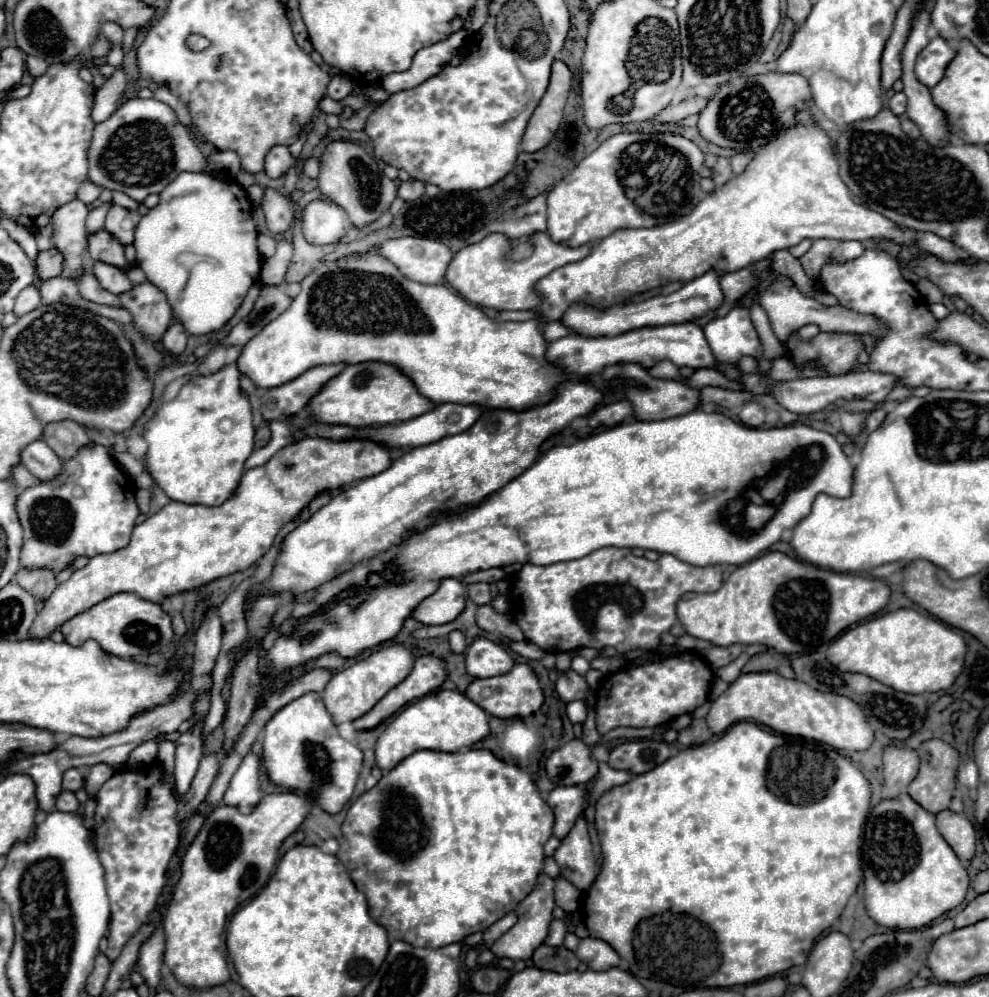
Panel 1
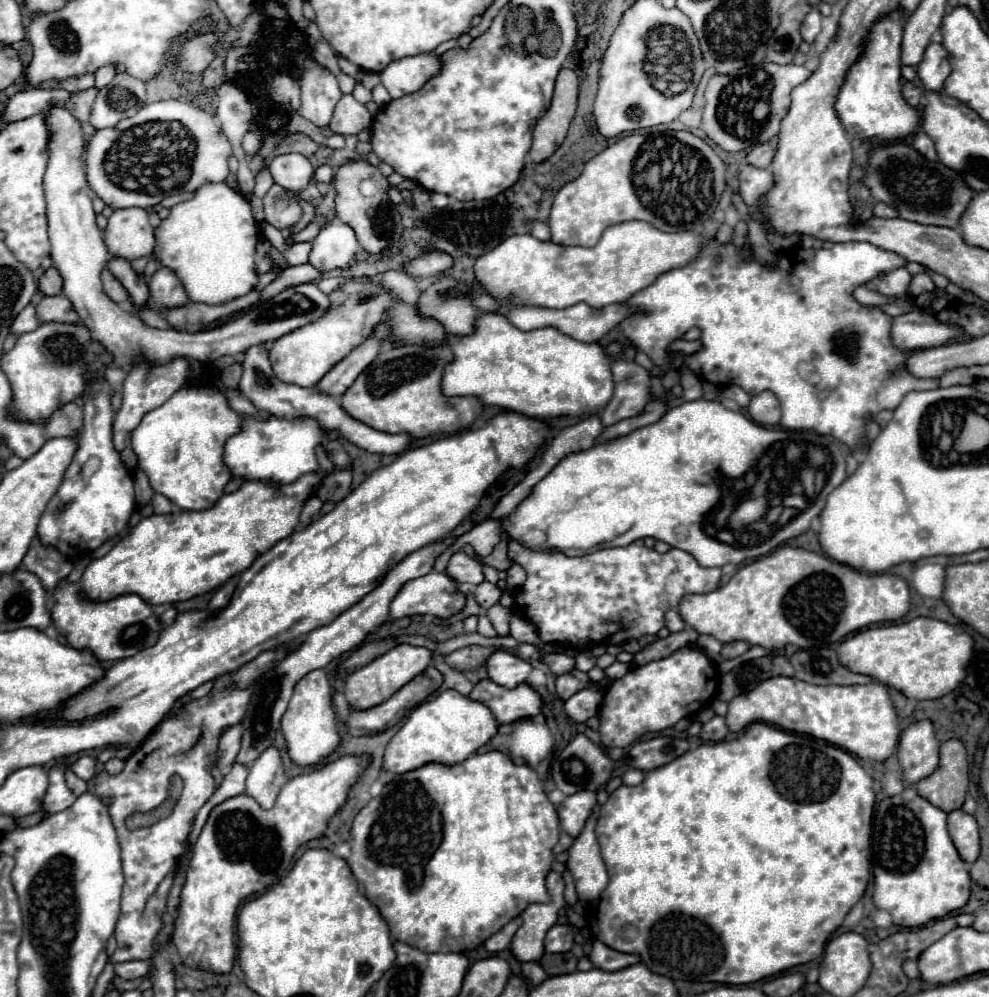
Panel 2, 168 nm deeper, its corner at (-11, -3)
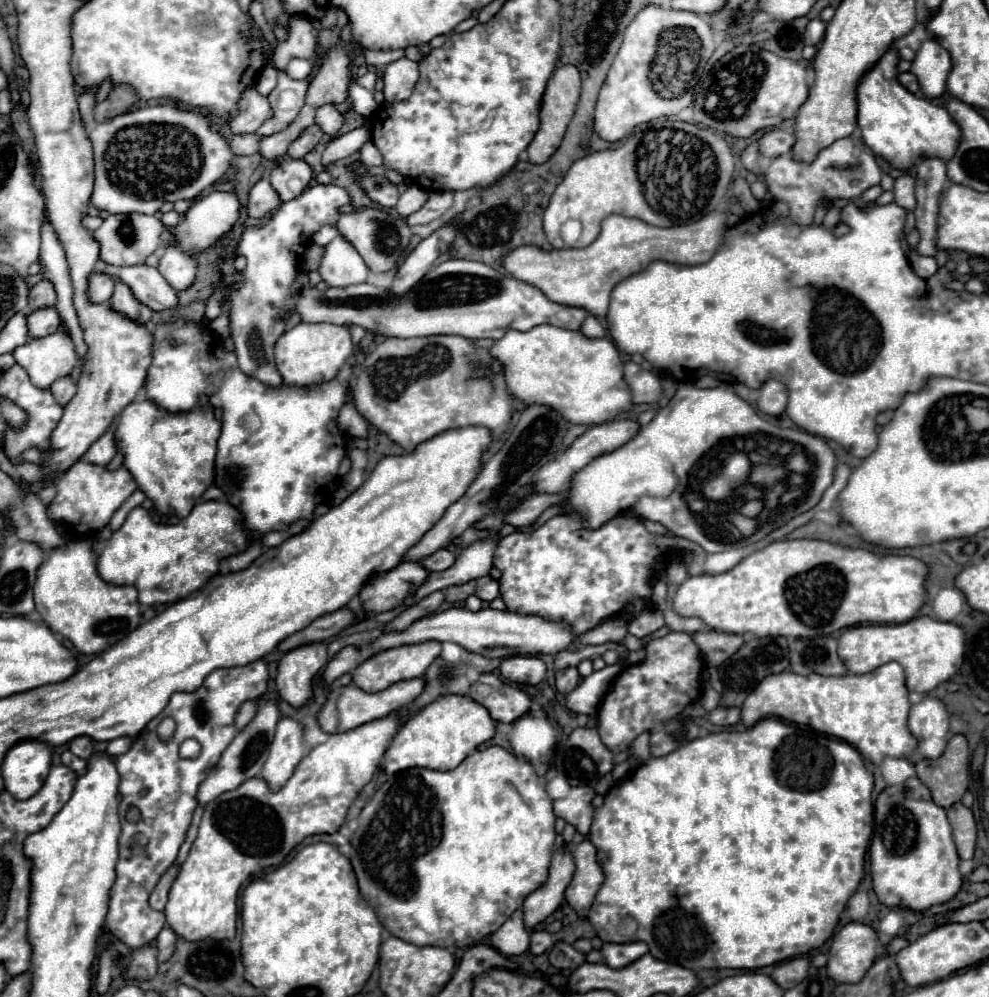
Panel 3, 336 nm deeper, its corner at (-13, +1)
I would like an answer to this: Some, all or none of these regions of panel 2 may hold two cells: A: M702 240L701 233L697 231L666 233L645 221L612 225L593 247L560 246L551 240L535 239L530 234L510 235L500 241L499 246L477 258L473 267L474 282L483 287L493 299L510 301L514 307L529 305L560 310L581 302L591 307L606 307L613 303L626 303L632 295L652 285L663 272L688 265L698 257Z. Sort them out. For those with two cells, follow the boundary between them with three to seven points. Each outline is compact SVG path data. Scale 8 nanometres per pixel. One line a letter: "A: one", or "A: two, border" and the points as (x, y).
A: one

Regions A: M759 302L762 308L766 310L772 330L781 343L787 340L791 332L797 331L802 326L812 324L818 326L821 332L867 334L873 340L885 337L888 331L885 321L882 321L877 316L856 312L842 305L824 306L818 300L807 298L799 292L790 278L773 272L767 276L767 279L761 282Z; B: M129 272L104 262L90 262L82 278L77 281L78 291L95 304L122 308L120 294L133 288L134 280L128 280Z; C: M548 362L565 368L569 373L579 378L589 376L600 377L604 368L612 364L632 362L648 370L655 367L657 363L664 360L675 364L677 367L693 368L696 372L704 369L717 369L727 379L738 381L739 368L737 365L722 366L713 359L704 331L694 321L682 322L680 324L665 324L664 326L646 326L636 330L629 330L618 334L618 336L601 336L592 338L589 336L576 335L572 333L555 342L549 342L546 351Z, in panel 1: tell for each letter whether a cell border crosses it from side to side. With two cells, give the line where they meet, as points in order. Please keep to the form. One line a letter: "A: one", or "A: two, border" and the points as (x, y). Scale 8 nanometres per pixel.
A: one
B: two, border (89, 267), (91, 274), (105, 290), (118, 295)
C: one

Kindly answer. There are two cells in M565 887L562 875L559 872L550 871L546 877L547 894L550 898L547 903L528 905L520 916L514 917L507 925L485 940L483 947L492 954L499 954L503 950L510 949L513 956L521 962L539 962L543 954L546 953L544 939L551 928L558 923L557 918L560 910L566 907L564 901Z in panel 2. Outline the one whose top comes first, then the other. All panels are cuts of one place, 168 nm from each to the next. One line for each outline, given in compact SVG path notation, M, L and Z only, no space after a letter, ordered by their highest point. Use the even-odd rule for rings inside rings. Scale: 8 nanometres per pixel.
M550 871L546 877L549 900L547 903L531 903L520 915L522 925L510 944L513 956L521 962L539 962L546 953L544 939L557 924L559 912L566 907L564 901L565 881L559 872Z
M521 916L514 917L507 925L503 926L499 931L491 935L489 939L485 940L483 947L488 953L499 954L503 950L509 949L513 936L517 933L519 927L522 925Z

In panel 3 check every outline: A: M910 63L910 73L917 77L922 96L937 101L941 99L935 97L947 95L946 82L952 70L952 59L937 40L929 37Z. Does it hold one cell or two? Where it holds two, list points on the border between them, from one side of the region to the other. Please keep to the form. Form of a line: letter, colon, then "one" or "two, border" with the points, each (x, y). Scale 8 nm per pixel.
A: one

